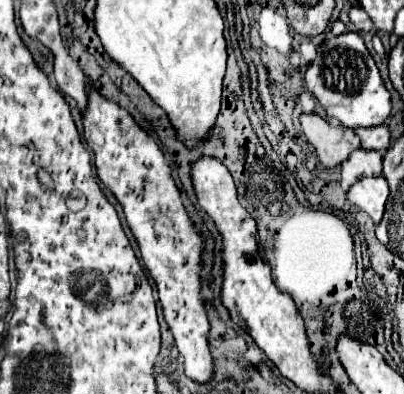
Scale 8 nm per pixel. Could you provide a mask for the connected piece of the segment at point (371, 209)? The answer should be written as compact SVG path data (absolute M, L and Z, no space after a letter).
M362 177L348 191L348 201L366 211L374 223L380 223L388 199L388 183L384 177Z

